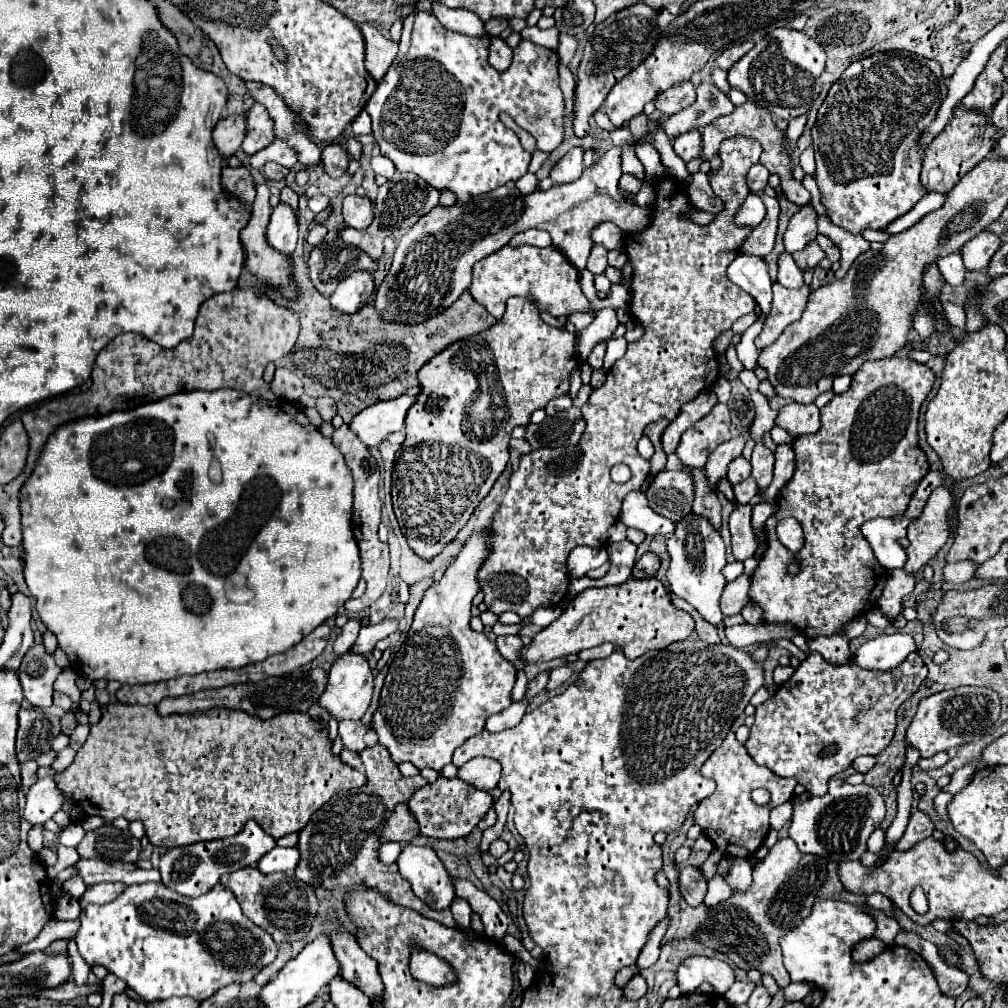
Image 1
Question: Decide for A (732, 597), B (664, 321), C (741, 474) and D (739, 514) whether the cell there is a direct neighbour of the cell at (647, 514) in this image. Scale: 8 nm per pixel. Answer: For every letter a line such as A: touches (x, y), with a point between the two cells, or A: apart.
A: apart
B: touches (623, 500)
C: apart
D: apart

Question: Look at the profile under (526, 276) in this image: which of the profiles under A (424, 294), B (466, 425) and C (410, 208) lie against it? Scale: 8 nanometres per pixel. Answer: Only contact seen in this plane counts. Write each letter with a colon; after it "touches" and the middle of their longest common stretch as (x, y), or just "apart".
A: touches (481, 260)
B: touches (518, 296)
C: apart

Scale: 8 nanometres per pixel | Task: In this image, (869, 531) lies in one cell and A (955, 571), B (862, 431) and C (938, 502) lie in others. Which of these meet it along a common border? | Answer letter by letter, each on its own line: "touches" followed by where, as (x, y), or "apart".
A: apart
B: touches (870, 543)
C: touches (908, 544)

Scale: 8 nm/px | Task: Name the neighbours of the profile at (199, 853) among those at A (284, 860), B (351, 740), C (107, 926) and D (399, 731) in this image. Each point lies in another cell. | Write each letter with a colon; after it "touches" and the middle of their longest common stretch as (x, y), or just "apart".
A: touches (264, 854)
B: apart
C: touches (186, 894)
D: apart

